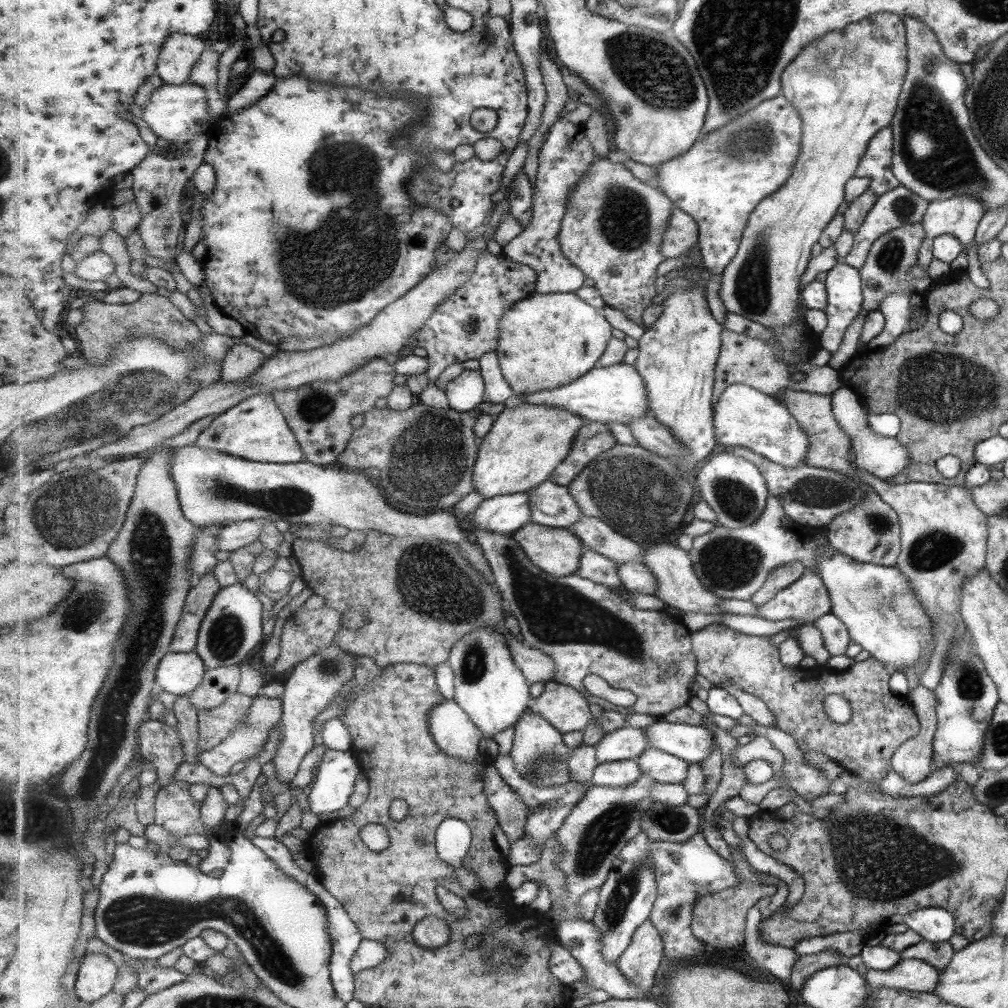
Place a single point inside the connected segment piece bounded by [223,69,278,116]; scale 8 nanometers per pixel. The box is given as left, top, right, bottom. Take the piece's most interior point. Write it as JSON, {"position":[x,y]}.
{"position":[259,84]}

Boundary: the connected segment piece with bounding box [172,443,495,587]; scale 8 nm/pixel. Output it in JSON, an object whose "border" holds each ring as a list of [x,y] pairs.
{"border":[[[192,443],[173,450],[172,475],[179,491],[185,516],[199,527],[227,526],[245,519],[286,520],[297,526],[331,524],[341,531],[371,530],[386,532],[399,538],[438,538],[450,542],[465,554],[482,577],[495,587],[490,562],[474,539],[449,510],[426,515],[397,510],[383,492],[379,481],[351,468],[329,468],[307,460],[298,463],[275,464],[245,460],[219,452],[214,448],[199,448]]]}

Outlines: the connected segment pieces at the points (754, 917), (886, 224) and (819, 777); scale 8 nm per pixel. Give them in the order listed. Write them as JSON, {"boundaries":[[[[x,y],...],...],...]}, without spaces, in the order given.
{"boundaries":[[[[753,906],[747,914],[747,932],[742,946],[757,967],[760,966],[763,971],[781,982],[789,982],[793,969],[802,955],[795,949],[763,942],[760,939],[761,918],[763,914]]],[[[896,186],[885,194],[877,197],[874,206],[866,214],[865,222],[858,231],[854,234],[851,248],[846,253],[843,263],[847,264],[850,268],[862,268],[862,264],[866,260],[867,253],[870,251],[871,245],[881,235],[885,235],[894,228],[905,226],[906,224],[917,224],[922,221],[926,214],[926,208],[930,206],[930,201],[923,200],[917,193],[911,192],[910,189],[904,186]]],[[[735,726],[731,730],[727,730],[733,738],[745,736],[745,734],[753,734],[754,736],[767,736],[775,745],[779,752],[783,752],[785,756],[785,786],[793,789],[799,797],[805,801],[811,801],[819,796],[829,793],[831,783],[819,768],[815,768],[813,764],[805,762],[805,753],[798,747],[798,742],[779,727],[761,726]]]]}

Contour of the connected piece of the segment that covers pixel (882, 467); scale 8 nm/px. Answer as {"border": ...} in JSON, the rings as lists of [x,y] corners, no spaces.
{"border":[[[841,386],[830,394],[831,413],[835,422],[850,438],[850,451],[855,454],[855,464],[869,474],[885,480],[887,477],[899,476],[908,465],[908,450],[894,438],[883,438],[873,434],[865,423],[866,410],[861,406],[857,393],[848,386]]]}

